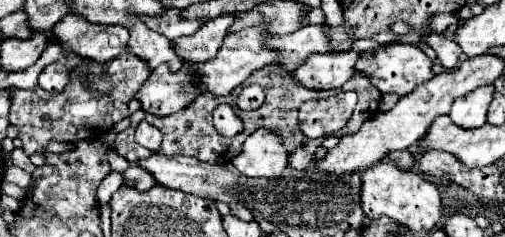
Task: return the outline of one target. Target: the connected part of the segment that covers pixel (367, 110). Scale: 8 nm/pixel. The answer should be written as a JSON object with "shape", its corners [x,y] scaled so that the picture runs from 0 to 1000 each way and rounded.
{"shape":[[[705,308],[697,333],[693,333],[693,376],[709,392],[709,511],[693,511],[689,519],[689,553],[701,561],[709,553],[709,536],[733,502],[745,468],[749,468],[749,435],[752,435],[752,384],[741,376],[737,342],[729,333],[729,316],[717,316],[717,308]]]}

